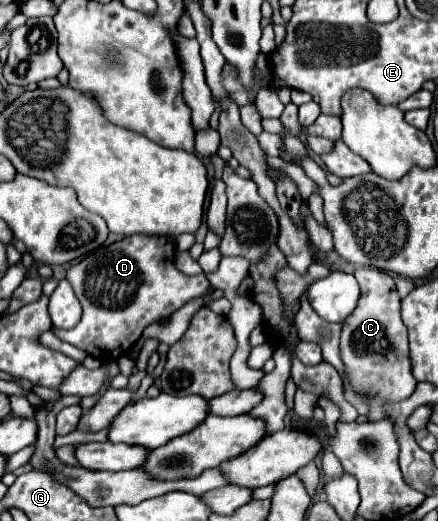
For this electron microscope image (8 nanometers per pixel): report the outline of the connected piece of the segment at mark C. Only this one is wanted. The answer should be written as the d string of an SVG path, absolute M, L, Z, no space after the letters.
M357 268L355 278L361 286L361 296L357 308L347 316L341 328L341 356L347 368L347 378L359 392L377 394L371 402L371 420L381 420L383 400L403 400L411 396L417 380L411 374L407 328L399 316L401 298L397 294L395 282L387 272L379 268Z

